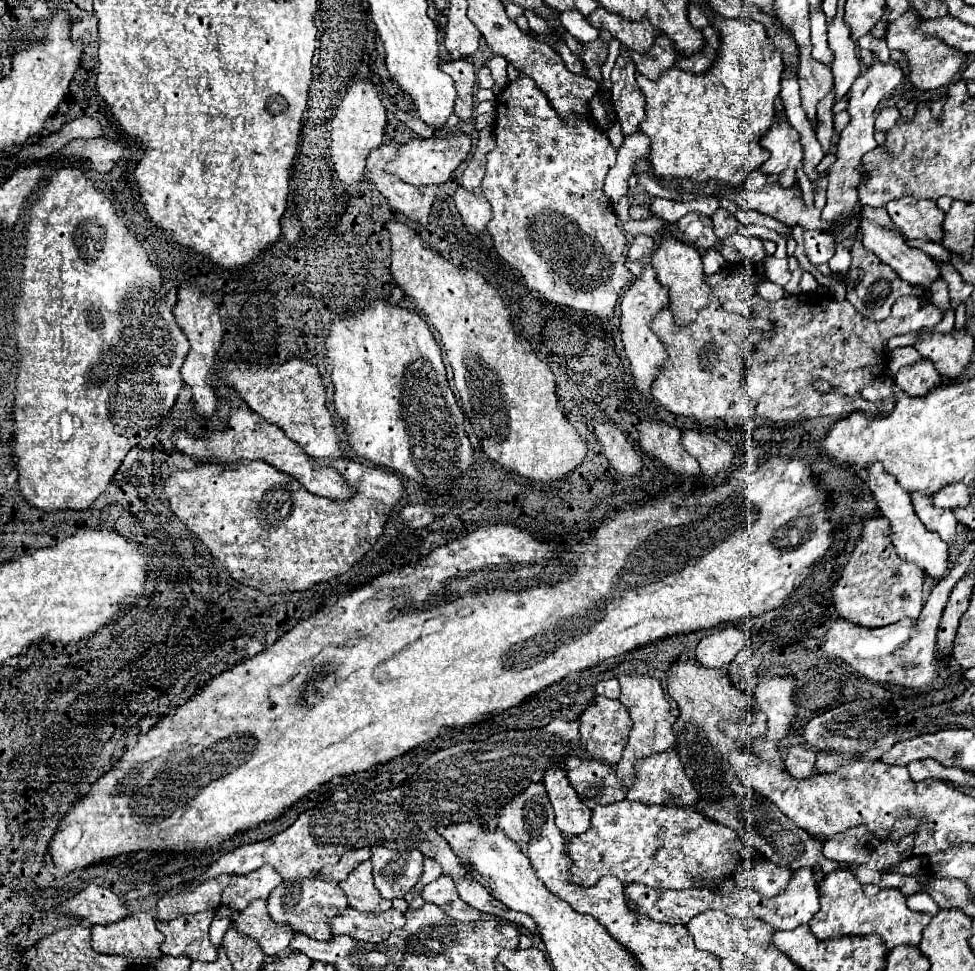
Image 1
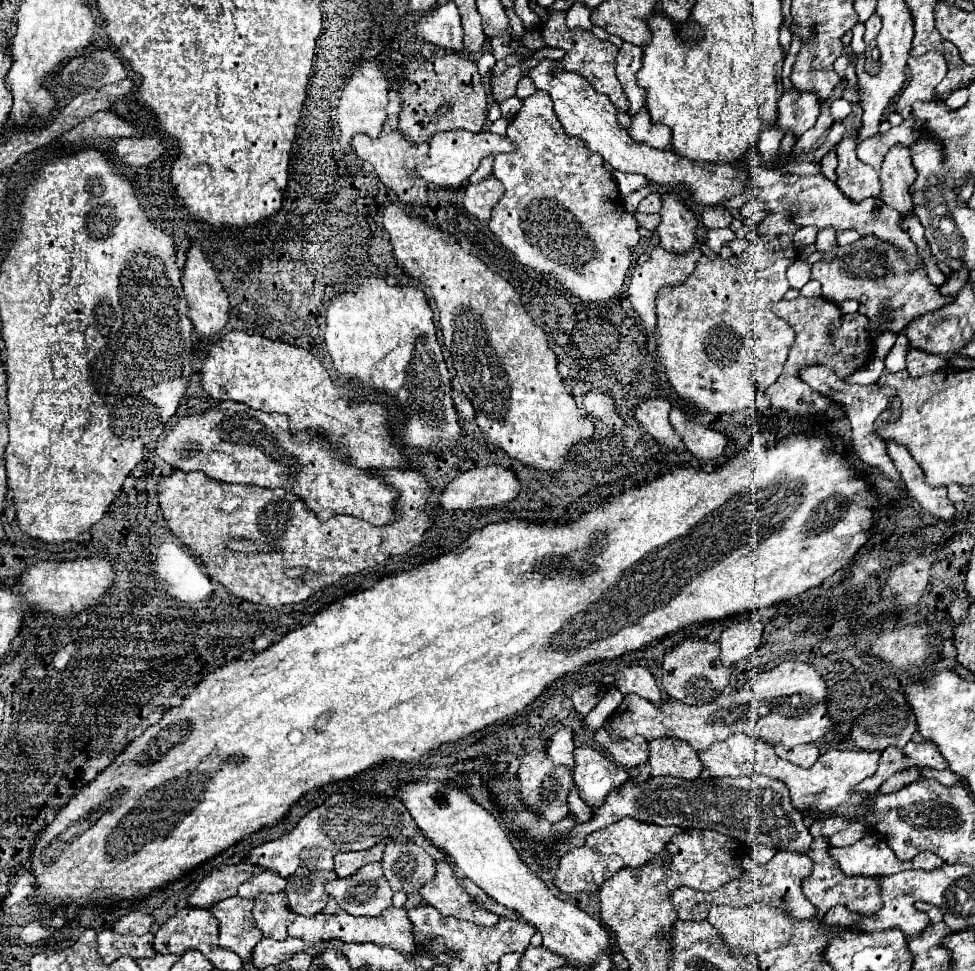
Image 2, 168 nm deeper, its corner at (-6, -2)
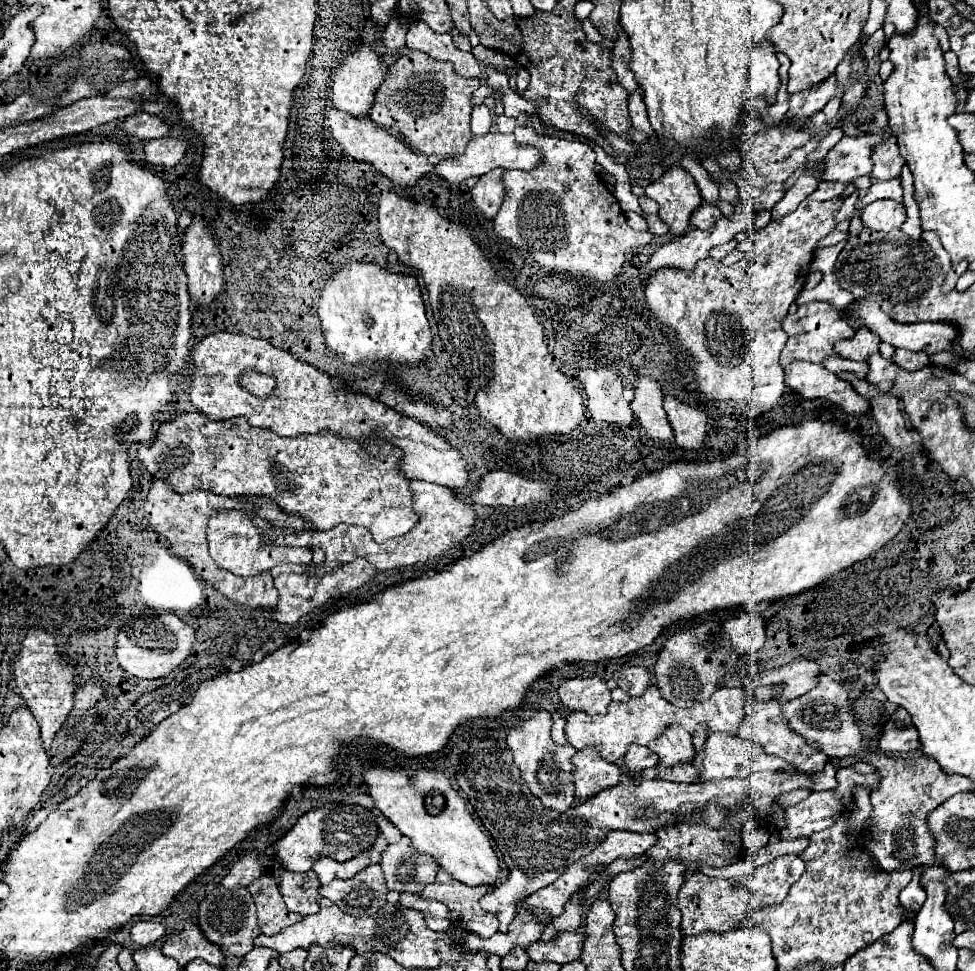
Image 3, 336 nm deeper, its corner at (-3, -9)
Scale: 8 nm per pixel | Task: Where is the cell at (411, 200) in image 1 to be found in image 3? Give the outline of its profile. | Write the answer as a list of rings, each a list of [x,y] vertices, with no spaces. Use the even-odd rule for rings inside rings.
[[[342,111],[342,147],[354,159],[360,159],[364,163],[370,163],[374,169],[378,169],[384,177],[394,181],[398,187],[412,187],[418,183],[426,171],[432,171],[434,163],[428,155],[414,153],[406,143],[396,139],[394,135],[386,133],[384,129],[374,129],[374,123],[370,119],[352,119],[348,113]]]

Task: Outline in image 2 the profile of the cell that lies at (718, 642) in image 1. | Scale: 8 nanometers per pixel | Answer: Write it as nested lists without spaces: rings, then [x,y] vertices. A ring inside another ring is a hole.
[[[749,616],[729,626],[719,638],[721,662],[731,666],[747,658],[761,644],[761,636],[763,636],[763,622],[757,616]]]

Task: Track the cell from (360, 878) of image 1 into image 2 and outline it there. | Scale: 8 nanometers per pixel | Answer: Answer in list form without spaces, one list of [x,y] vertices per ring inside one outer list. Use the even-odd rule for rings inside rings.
[[[379,862],[363,866],[349,878],[327,882],[325,890],[353,916],[379,916],[387,906],[391,906],[393,896]]]

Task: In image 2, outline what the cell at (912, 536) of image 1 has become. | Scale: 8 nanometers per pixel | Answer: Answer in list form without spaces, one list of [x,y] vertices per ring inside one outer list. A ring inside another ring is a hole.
[[[823,366],[801,368],[799,370],[799,378],[803,382],[807,382],[813,390],[821,392],[829,400],[833,400],[833,402],[837,402],[837,404],[843,406],[843,410],[845,410],[845,414],[847,414],[847,418],[851,422],[851,428],[853,428],[853,450],[859,454],[859,458],[865,464],[879,468],[891,482],[895,482],[897,488],[899,488],[899,494],[905,494],[903,480],[901,480],[899,472],[895,470],[893,460],[885,452],[885,440],[879,438],[877,432],[875,432],[875,424],[877,424],[879,416],[887,410],[889,402],[893,400],[893,388],[889,388],[889,386],[877,386],[877,384],[869,384],[869,386],[847,384],[845,380],[839,380],[839,376],[835,376],[835,372],[831,372],[831,368],[823,368]]]

